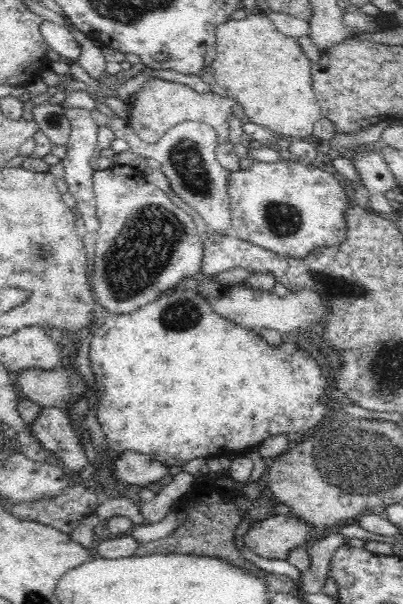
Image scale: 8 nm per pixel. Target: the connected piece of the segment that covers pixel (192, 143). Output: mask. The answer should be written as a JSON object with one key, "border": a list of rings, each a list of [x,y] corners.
{"border":[[[115,115],[112,117],[112,124],[116,138],[126,140],[130,145],[129,150],[146,159],[154,158],[161,164],[160,170],[168,178],[174,194],[199,213],[203,222],[207,224],[209,234],[232,233],[228,195],[228,178],[231,170],[223,168],[216,159],[218,138],[213,126],[205,122],[187,120],[169,128],[155,144],[151,144],[141,140],[126,119]]]}

